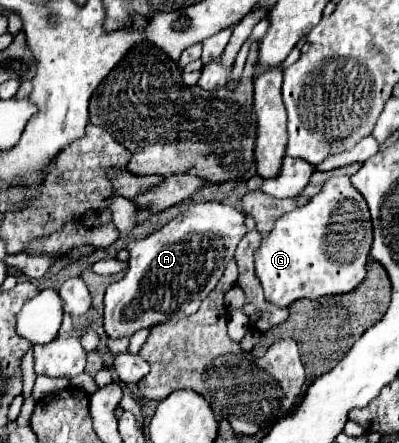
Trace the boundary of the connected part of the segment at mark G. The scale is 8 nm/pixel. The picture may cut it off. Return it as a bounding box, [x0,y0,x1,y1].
[254,176,372,306]

